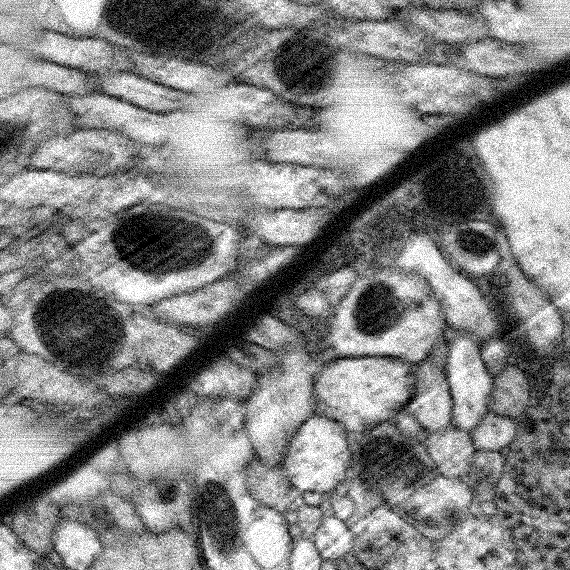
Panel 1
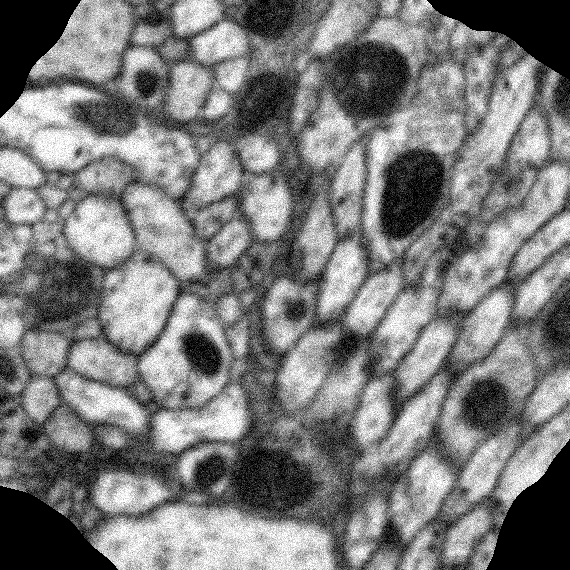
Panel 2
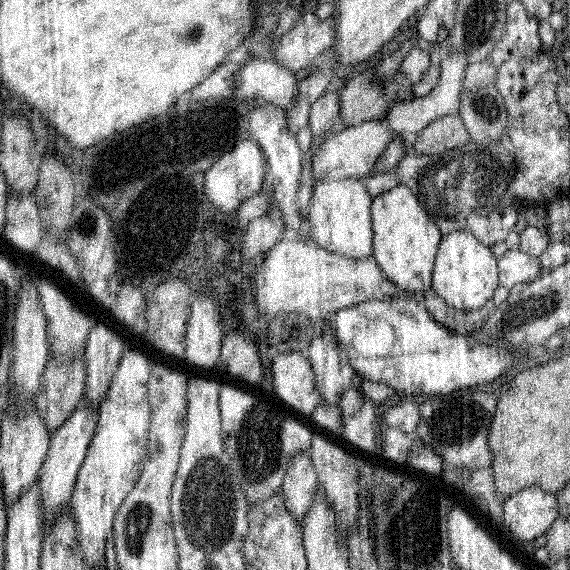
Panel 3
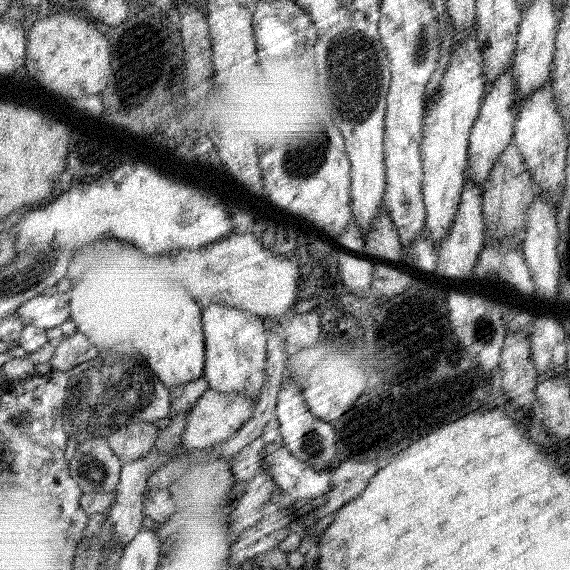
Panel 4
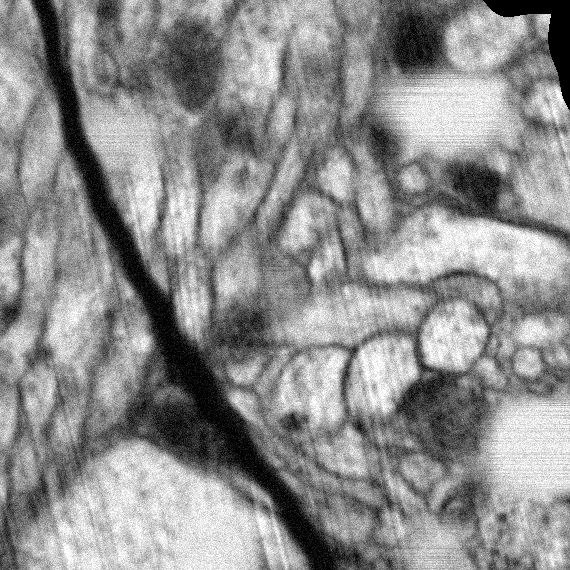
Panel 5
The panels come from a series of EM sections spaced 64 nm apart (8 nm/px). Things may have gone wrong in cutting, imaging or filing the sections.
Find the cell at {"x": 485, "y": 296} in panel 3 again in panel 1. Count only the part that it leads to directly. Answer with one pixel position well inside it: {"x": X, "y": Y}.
{"x": 319, "y": 460}

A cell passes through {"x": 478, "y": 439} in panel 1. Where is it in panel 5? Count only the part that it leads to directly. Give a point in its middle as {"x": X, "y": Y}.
{"x": 391, "y": 529}

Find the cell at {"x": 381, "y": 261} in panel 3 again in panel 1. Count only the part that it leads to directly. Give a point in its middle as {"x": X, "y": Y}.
{"x": 364, "y": 391}

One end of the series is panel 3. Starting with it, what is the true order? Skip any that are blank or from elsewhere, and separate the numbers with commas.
3, 4, 5, 2, 1

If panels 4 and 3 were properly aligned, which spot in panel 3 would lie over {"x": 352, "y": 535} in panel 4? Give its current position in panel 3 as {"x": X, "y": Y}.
{"x": 232, "y": 22}

